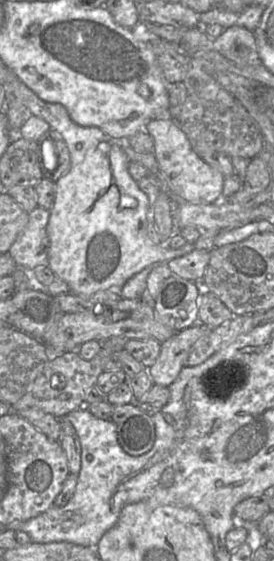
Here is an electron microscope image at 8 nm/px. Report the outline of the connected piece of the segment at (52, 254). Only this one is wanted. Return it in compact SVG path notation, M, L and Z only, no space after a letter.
M16 75L18 81L18 96L23 101L23 103L27 106L29 110L29 115L32 114L33 116L39 117L45 120L51 128L51 131L55 131L61 135L70 152L70 167L61 176L55 183L56 183L56 192L55 192L55 200L53 206L49 209L50 210L50 218L48 222L47 232L49 237L49 255L48 255L48 265L51 270L54 272L55 275L60 277L64 280L69 288L70 293L80 295L80 296L92 296L96 292L100 290L107 290L107 289L120 289L130 278L135 276L137 273L141 272L148 266L156 266L158 264L165 264L169 260L185 255L195 249L207 249L211 251L214 247L214 240L215 238L231 229L207 229L201 236L193 243L187 242L184 246L173 249L171 247L160 247L155 246L151 243L147 235L147 213L150 207L149 198L147 194L145 194L139 187L137 181L135 181L129 173L128 164L130 162L129 158L127 157L126 153L124 152L121 142L126 140L114 140L107 136L101 129L98 127L84 127L76 124L72 121L69 116L68 111L66 108L57 103L49 103L40 99L31 89L29 89Z

